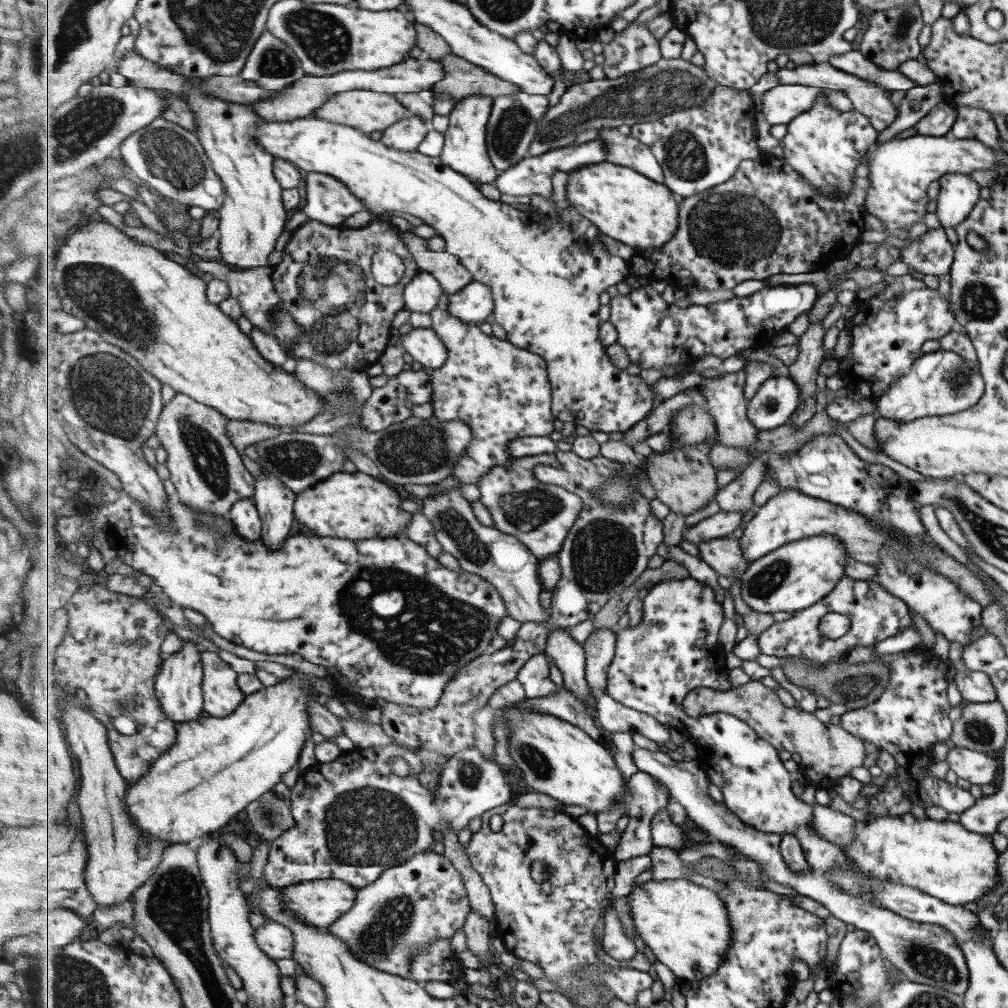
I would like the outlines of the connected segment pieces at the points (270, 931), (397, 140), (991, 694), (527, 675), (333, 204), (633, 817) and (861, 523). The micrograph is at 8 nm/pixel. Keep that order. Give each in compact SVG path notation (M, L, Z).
M265 922L255 930L255 937L261 949L277 960L295 956L295 933L278 922Z
M415 116L407 117L405 120L389 126L389 129L383 132L380 140L396 150L417 151L431 130L430 125L423 120L423 118Z
M965 669L955 671L953 681L961 698L969 703L987 703L996 701L996 693L984 672Z
M545 653L531 656L519 671L518 680L523 684L529 698L550 696L560 690L560 687L551 681L549 660L546 660Z
M307 173L305 188L307 204L302 211L309 221L319 220L331 227L343 227L347 217L368 211L366 203L356 198L346 183L330 174Z
M641 770L631 777L629 791L631 791L631 802L629 802L627 814L629 818L628 826L623 832L619 845L615 848L616 857L625 864L626 860L648 854L655 845L652 828L654 826L654 819L661 810L667 808L667 798L670 795L665 784L657 780L649 772Z
M793 488L781 489L778 494L769 498L765 505L760 507L755 516L743 525L743 536L740 538L743 557L749 566L757 560L768 556L772 551L785 546L786 543L796 542L809 536L831 534L842 545L844 552L852 559L869 565L878 564L878 551L884 542L889 539L887 530L881 526L873 526L871 520L861 516L859 512L845 510L841 506L809 498L799 490Z

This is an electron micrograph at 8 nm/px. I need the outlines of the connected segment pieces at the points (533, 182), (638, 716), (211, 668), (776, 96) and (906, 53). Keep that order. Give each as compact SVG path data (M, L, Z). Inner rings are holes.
M595 138L585 144L578 146L571 145L566 148L553 150L542 154L539 157L527 157L519 164L502 171L502 174L494 183L503 194L517 195L517 196L531 196L531 194L540 194L547 199L553 192L553 176L555 172L575 172L583 166L589 164L597 164L607 160L606 147L604 141Z
M610 695L598 700L599 723L613 733L638 732L656 743L671 746L671 732L668 726L657 718L625 706Z
M203 651L205 678L204 710L217 717L229 716L246 698L238 683L238 673L217 651Z
M780 84L763 96L763 111L759 112L772 126L788 126L810 110L823 89L803 84Z
M916 2L909 4L908 8L898 7L864 14L856 39L858 51L869 61L870 66L875 65L887 71L896 70L905 60L915 59L919 54L917 36L921 32L922 25Z

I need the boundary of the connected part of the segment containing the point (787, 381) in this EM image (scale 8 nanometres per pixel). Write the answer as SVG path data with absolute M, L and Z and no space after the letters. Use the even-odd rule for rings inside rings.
M791 375L771 376L753 397L747 414L760 431L773 430L789 422L800 401L800 390L797 390Z

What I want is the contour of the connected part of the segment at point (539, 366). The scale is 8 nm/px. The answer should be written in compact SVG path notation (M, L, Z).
M443 292L439 306L431 312L433 330L443 339L449 350L449 358L441 368L430 371L433 386L432 406L434 413L443 421L461 419L473 427L473 442L467 452L461 454L453 476L465 484L479 484L481 477L495 466L511 465L513 456L509 454L509 443L528 436L548 437L555 432L555 415L552 414L553 387L549 380L549 369L545 358L514 346L509 340L497 338L483 332L480 325L461 322L449 314L451 295Z

